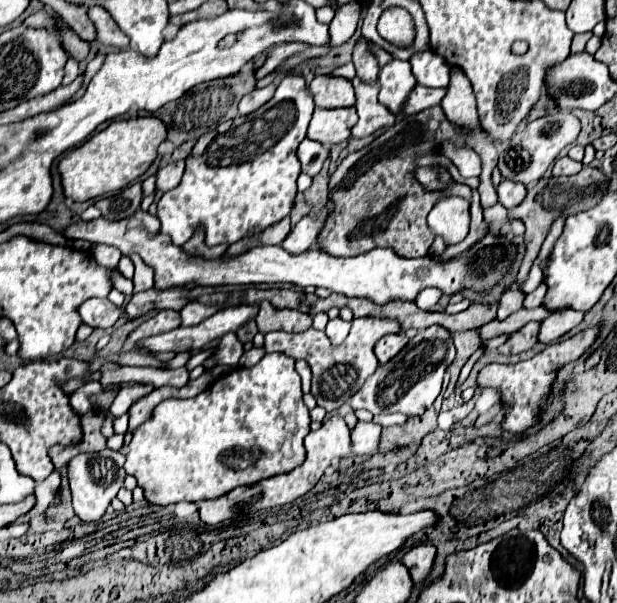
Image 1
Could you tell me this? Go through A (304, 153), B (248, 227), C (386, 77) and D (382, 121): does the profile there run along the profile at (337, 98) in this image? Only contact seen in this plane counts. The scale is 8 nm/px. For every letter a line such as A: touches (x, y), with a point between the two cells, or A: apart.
A: apart
B: touches (311, 96)
C: apart
D: touches (354, 92)

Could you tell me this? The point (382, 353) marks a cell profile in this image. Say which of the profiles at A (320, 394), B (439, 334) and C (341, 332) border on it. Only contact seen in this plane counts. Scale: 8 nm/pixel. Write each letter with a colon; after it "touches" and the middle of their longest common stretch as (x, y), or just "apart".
A: touches (377, 341)
B: touches (396, 354)
C: apart

